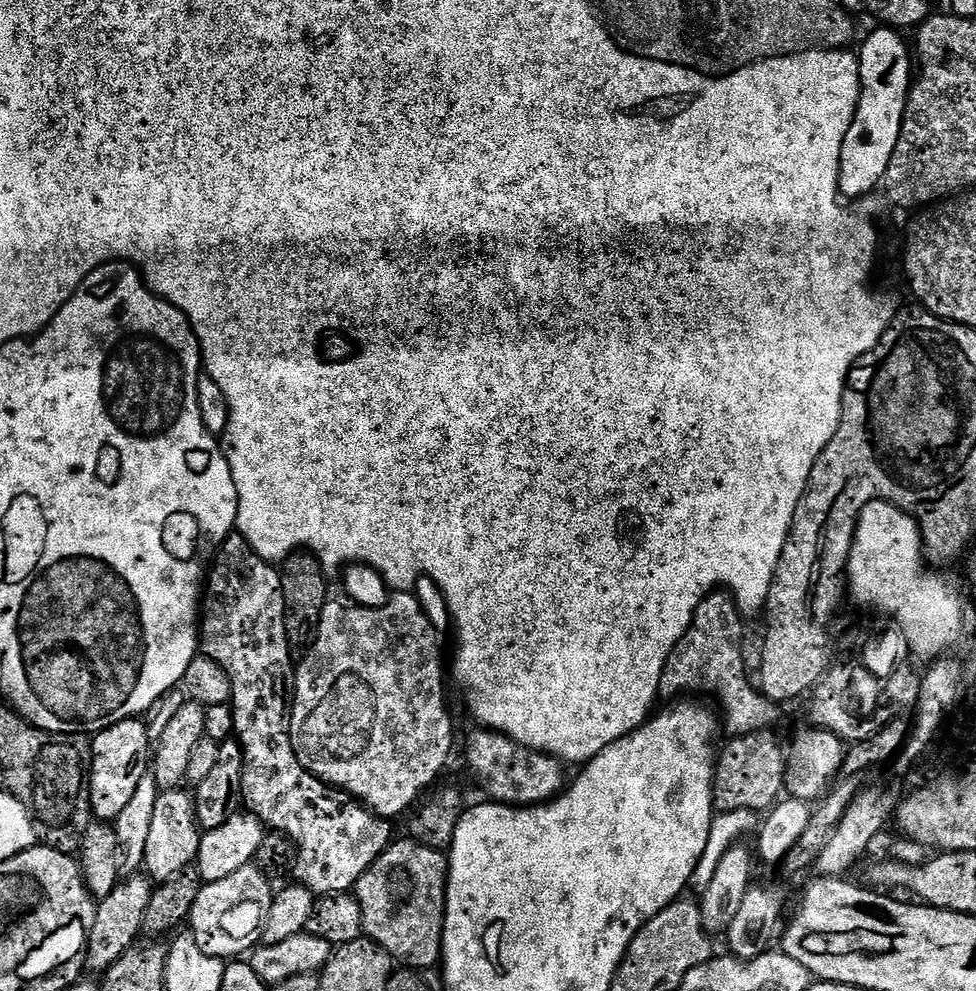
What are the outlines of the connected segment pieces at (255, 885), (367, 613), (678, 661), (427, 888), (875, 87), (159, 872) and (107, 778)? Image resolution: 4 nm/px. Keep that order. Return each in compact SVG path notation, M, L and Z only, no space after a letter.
M255 863L246 865L242 870L234 870L227 878L218 878L218 882L204 884L198 898L194 898L190 931L198 946L202 946L202 954L210 954L218 959L227 961L229 958L240 958L243 954L251 953L252 949L261 943L264 923L270 914L272 897L274 895L273 881L269 879Z
M393 591L387 602L377 608L359 607L352 602L345 603L330 602L322 610L322 618L316 627L315 637L310 647L303 653L304 661L301 664L299 661L298 667L295 669L294 695L290 701L288 733L292 739L294 754L298 758L298 762L302 762L302 766L308 772L313 772L319 780L331 784L333 788L348 792L363 807L371 808L376 815L397 818L396 816L402 815L408 807L411 809L437 783L435 780L439 778L440 771L447 766L448 755L452 752L452 716L448 713L448 704L444 701L443 690L444 676L446 680L446 664L445 661L444 664L440 661L440 644L436 641L437 629L432 627L418 597L411 591Z
M717 590L710 593L698 606L698 610L694 610L694 618L690 622L686 634L682 634L682 638L678 638L674 650L670 650L670 658L666 658L666 666L662 670L658 693L659 699L664 702L672 702L677 698L684 698L692 694L688 692L704 691L706 695L713 696L720 703L721 713L719 712L719 715L722 717L722 728L723 731L724 728L728 731L729 737L745 736L751 732L767 729L779 718L781 712L776 701L761 694L759 687L754 686L753 681L751 684L747 674L744 673L744 656L740 653L739 646L736 645L744 636L744 622L746 622L745 617L736 608L731 592Z
M411 838L397 839L362 874L354 895L362 906L363 935L385 948L397 965L425 970L441 963L444 950L444 897L448 890L448 857L441 849L417 844Z
M878 26L858 48L858 106L854 122L848 124L843 131L842 153L839 158L839 190L843 199L857 200L871 195L883 183L890 158L898 144L914 76L912 54L901 36L903 35L897 29Z
M183 787L163 789L158 802L154 802L154 819L150 821L150 835L146 838L143 871L148 879L156 884L164 884L170 878L189 871L196 863L202 829L196 823L196 802L193 793L191 791L184 791Z
M140 718L123 720L104 728L91 737L92 770L88 774L88 798L97 821L115 822L118 814L134 798L138 782L150 772L150 740L148 728Z

